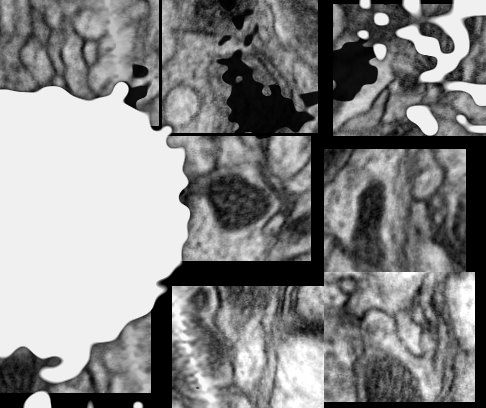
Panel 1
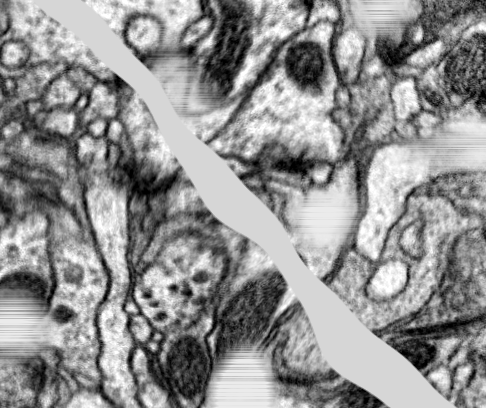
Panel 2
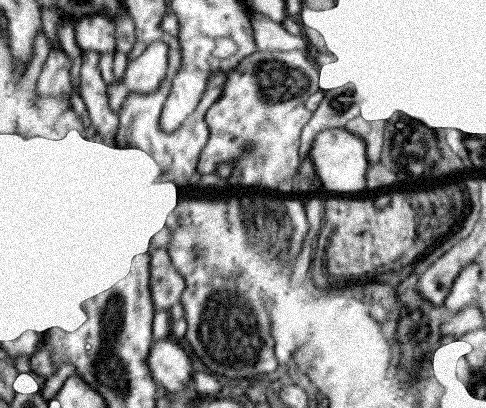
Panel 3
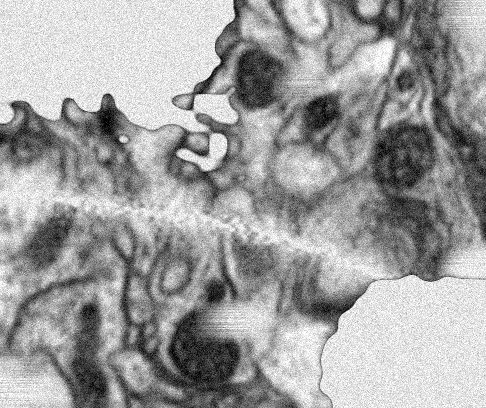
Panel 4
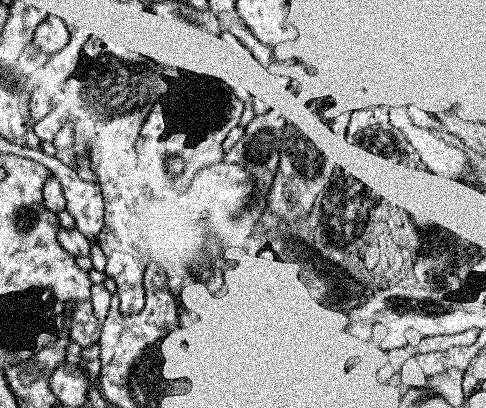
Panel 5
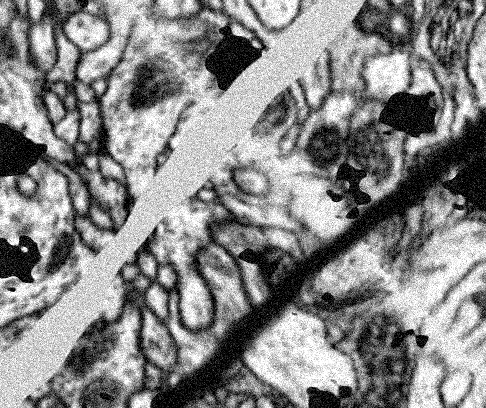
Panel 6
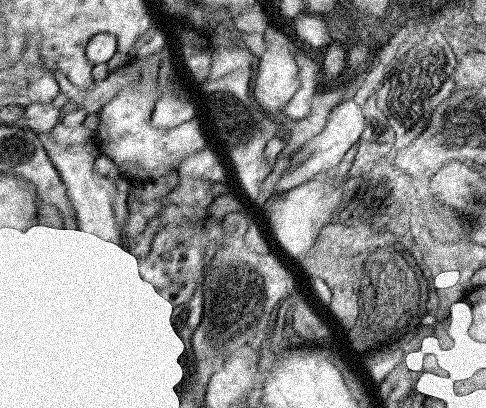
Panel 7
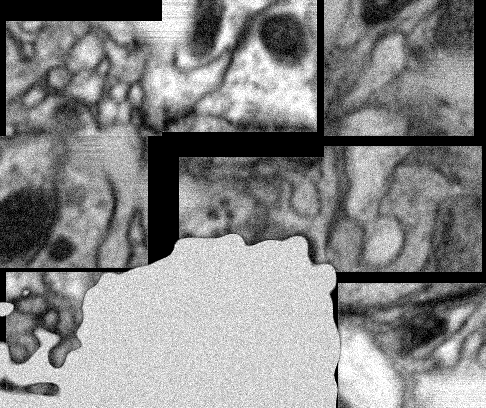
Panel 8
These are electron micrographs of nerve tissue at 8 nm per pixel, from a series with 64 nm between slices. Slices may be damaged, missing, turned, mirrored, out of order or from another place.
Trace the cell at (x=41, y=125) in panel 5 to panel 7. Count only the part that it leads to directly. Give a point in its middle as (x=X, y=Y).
(x=68, y=136)

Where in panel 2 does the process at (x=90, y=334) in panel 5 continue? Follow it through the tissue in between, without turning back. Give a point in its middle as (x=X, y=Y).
(x=141, y=328)

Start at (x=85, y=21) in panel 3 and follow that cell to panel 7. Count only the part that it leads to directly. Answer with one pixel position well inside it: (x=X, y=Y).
(x=102, y=48)

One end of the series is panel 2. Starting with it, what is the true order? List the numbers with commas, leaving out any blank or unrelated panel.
2, 8, 7, 1, 3, 4, 6, 5

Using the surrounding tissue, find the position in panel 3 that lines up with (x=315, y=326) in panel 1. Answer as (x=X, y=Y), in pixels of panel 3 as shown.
(x=345, y=287)

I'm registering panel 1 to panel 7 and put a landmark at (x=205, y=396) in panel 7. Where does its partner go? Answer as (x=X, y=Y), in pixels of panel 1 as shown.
(x=233, y=374)

